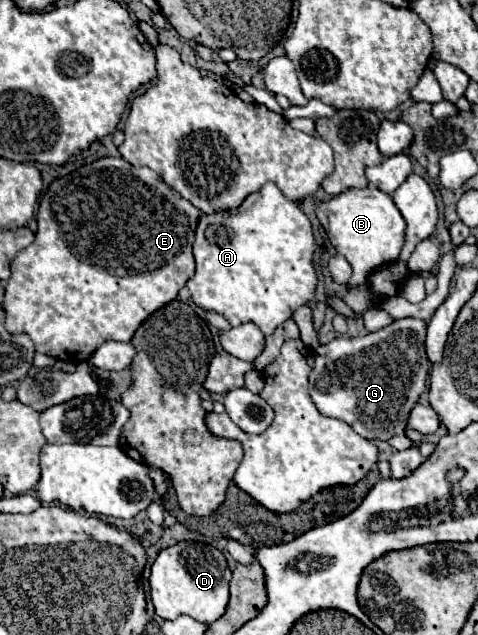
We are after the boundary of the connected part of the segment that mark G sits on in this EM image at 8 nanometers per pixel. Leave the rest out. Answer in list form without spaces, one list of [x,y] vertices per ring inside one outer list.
[[[420,318],[394,320],[380,332],[366,334],[362,338],[336,338],[326,346],[316,350],[316,364],[310,372],[310,396],[316,408],[324,416],[338,418],[354,428],[366,440],[390,440],[392,436],[402,436],[408,428],[410,410],[416,406],[420,394],[426,386],[428,376],[428,356],[424,350],[426,322]]]

